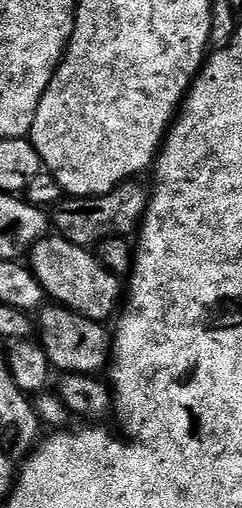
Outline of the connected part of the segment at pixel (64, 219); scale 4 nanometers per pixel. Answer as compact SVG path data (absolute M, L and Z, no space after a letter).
M127 182L113 188L103 196L80 196L63 199L52 212L52 228L57 235L63 236L81 248L93 249L104 239L114 236L133 237L139 231L146 205L150 203L150 192L142 189L138 182Z

